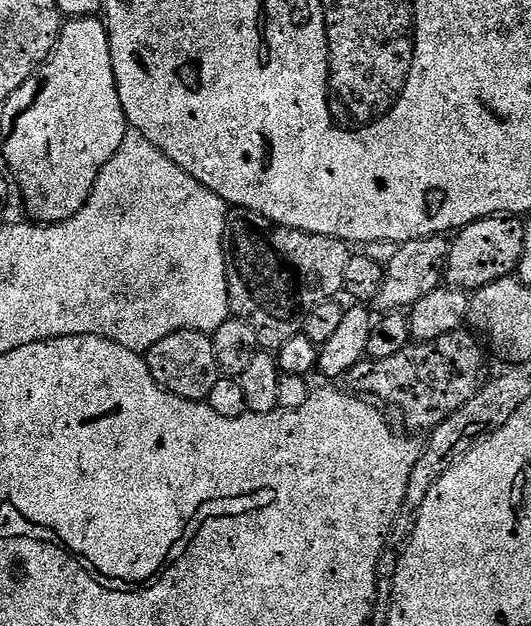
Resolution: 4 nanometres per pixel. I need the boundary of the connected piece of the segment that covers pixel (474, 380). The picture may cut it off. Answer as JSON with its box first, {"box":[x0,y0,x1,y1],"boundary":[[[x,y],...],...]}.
{"box":[344,330,482,433],"boundary":[[[469,330],[453,331],[444,337],[436,337],[436,341],[409,345],[384,360],[366,357],[347,372],[344,376],[344,383],[351,392],[359,396],[373,397],[379,404],[391,403],[406,418],[407,425],[419,433],[423,427],[437,423],[438,419],[446,415],[446,412],[453,411],[454,407],[458,407],[460,403],[465,402],[470,395],[474,394],[474,389],[481,378],[482,359],[478,350],[479,348],[474,347]]]}

